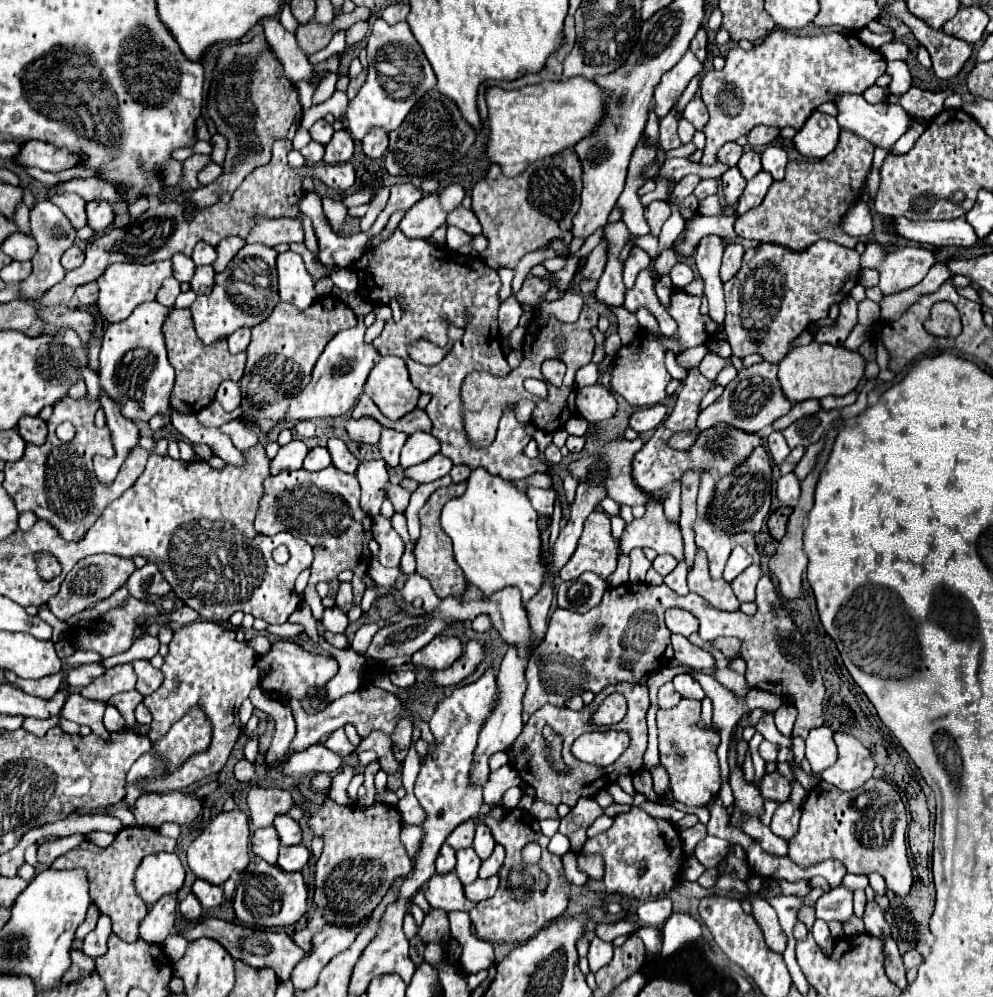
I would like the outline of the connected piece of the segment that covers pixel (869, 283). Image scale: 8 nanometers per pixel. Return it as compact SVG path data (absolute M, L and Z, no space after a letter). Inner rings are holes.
M863 268L859 274L858 283L863 287L873 287L879 284L879 272L875 269Z

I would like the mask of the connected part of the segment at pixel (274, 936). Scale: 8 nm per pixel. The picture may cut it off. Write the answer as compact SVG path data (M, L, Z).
M205 919L205 921L197 923L195 927L183 931L181 935L187 939L211 937L211 939L219 941L233 955L233 959L241 959L257 969L271 967L281 981L289 981L293 967L305 957L305 951L301 947L297 947L293 937L287 935L285 931L257 931L257 929L241 927L241 925L235 925L231 921L223 921L223 919Z

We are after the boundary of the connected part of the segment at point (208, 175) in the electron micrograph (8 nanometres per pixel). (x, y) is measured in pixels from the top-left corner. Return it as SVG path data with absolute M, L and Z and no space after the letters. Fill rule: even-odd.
M209 163L209 165L199 173L199 183L201 183L201 185L213 183L221 173L223 173L221 165L217 165L217 163Z

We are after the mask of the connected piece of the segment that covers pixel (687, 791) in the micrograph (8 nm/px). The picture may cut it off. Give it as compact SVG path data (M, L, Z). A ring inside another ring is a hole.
M681 699L681 703L673 709L657 711L657 727L659 727L659 753L661 765L669 773L669 785L673 797L685 807L705 807L715 795L721 783L719 761L717 761L717 733L705 727L699 727L701 721L701 701ZM679 753L685 757L681 759ZM697 785L703 785L697 789Z

